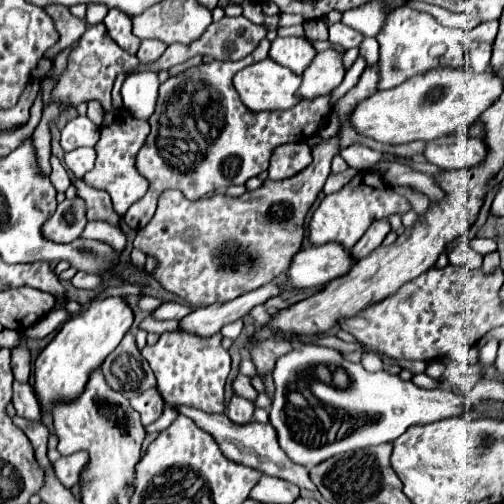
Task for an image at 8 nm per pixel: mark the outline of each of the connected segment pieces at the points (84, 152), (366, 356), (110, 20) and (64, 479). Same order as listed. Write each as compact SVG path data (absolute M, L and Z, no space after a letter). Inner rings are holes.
M84 147L84 149L74 149L70 153L64 155L64 163L66 167L74 173L74 177L82 179L92 167L94 167L94 159L96 159L96 153L92 147Z
M364 353L361 360L362 366L370 372L376 372L383 369L383 362L378 355L372 353Z
M110 9L106 19L104 19L104 25L108 29L108 35L128 53L136 53L138 47L140 47L140 39L132 35L132 21L128 15L124 15L122 11L116 11L116 9Z
M80 451L80 453L68 455L68 457L60 457L54 463L54 473L64 487L72 489L74 485L80 483L80 473L84 471L86 465L88 465L88 453Z

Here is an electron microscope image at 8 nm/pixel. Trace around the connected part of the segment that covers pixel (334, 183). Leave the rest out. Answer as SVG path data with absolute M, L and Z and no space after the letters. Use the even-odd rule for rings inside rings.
M348 169L348 171L344 171L344 173L340 173L340 175L330 175L328 177L328 181L326 181L326 185L324 185L324 193L328 195L328 193L334 193L334 191L338 191L338 189L342 189L350 179L352 179L352 175L356 175L358 171L356 169Z

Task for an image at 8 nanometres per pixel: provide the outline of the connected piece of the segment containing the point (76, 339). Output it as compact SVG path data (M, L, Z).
M104 297L92 301L82 313L72 315L62 323L56 337L40 351L36 359L34 371L34 391L38 395L40 405L52 407L56 401L72 401L76 399L86 383L88 375L102 365L106 355L110 355L116 345L122 341L124 333L132 327L134 313L124 297Z

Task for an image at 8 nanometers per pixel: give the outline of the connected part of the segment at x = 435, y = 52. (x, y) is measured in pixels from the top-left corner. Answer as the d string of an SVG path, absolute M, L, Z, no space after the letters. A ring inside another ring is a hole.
M398 7L388 15L388 23L376 35L380 43L380 59L378 59L378 91L392 89L404 83L410 77L428 73L440 67L464 67L462 53L462 31L440 25L430 13Z

